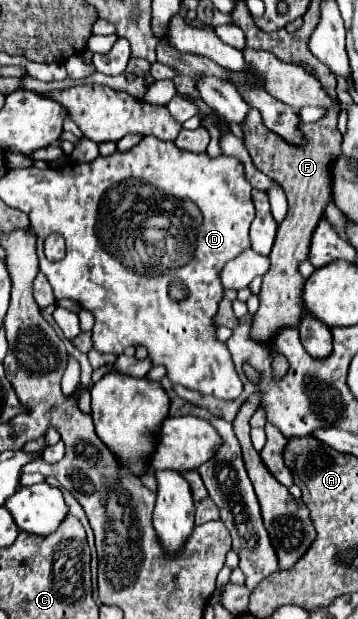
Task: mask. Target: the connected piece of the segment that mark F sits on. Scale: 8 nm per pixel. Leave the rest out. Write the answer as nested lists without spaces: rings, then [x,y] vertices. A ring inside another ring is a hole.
[[[254,108],[250,110],[250,116],[246,116],[246,148],[254,160],[254,166],[276,180],[288,200],[288,216],[280,224],[274,248],[270,252],[272,266],[268,274],[264,276],[262,292],[260,292],[260,308],[254,316],[254,326],[252,326],[252,336],[254,340],[264,340],[268,342],[276,330],[284,326],[298,326],[298,320],[304,312],[302,308],[302,284],[306,282],[298,270],[300,262],[308,258],[310,250],[310,240],[326,204],[332,200],[330,194],[330,164],[336,156],[340,156],[340,146],[342,146],[342,134],[336,128],[338,122],[338,112],[334,108],[328,110],[328,116],[314,122],[314,124],[302,124],[302,132],[306,134],[306,144],[304,146],[294,146],[284,142],[280,136],[274,132],[268,132],[262,124],[260,112]]]

